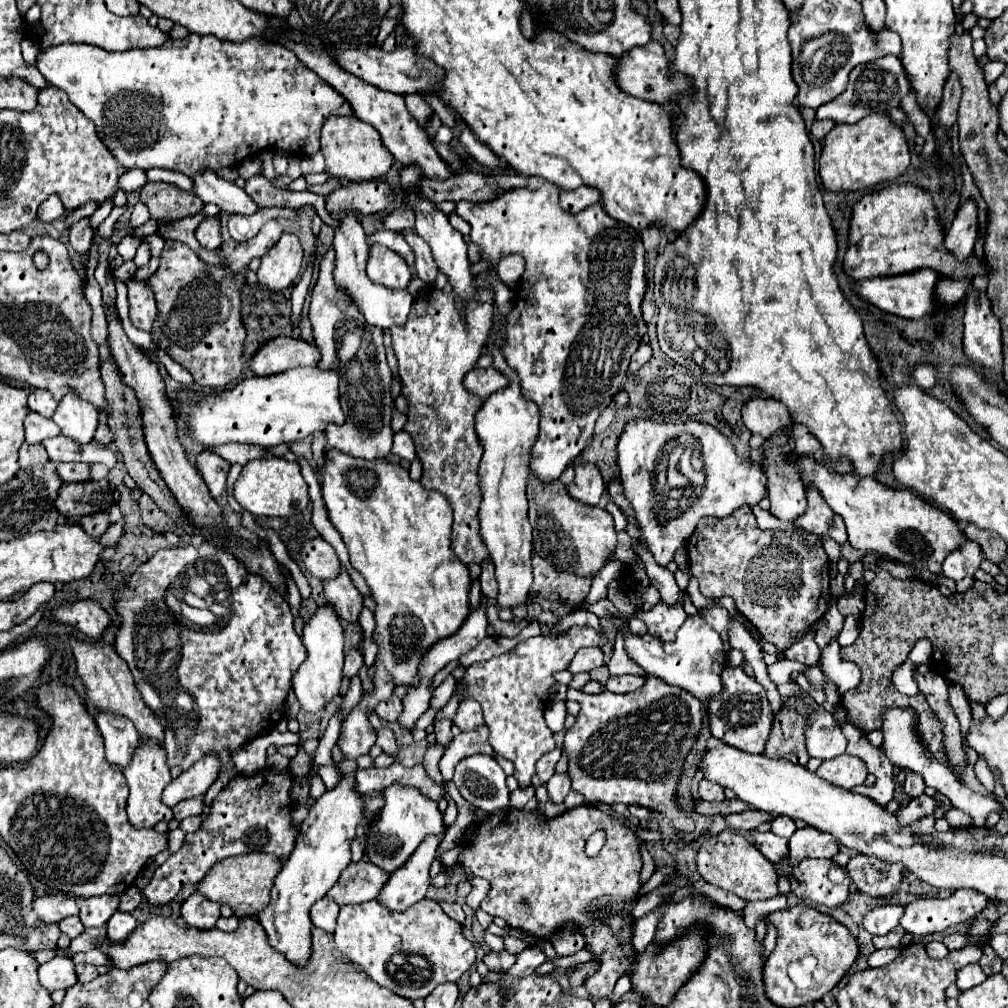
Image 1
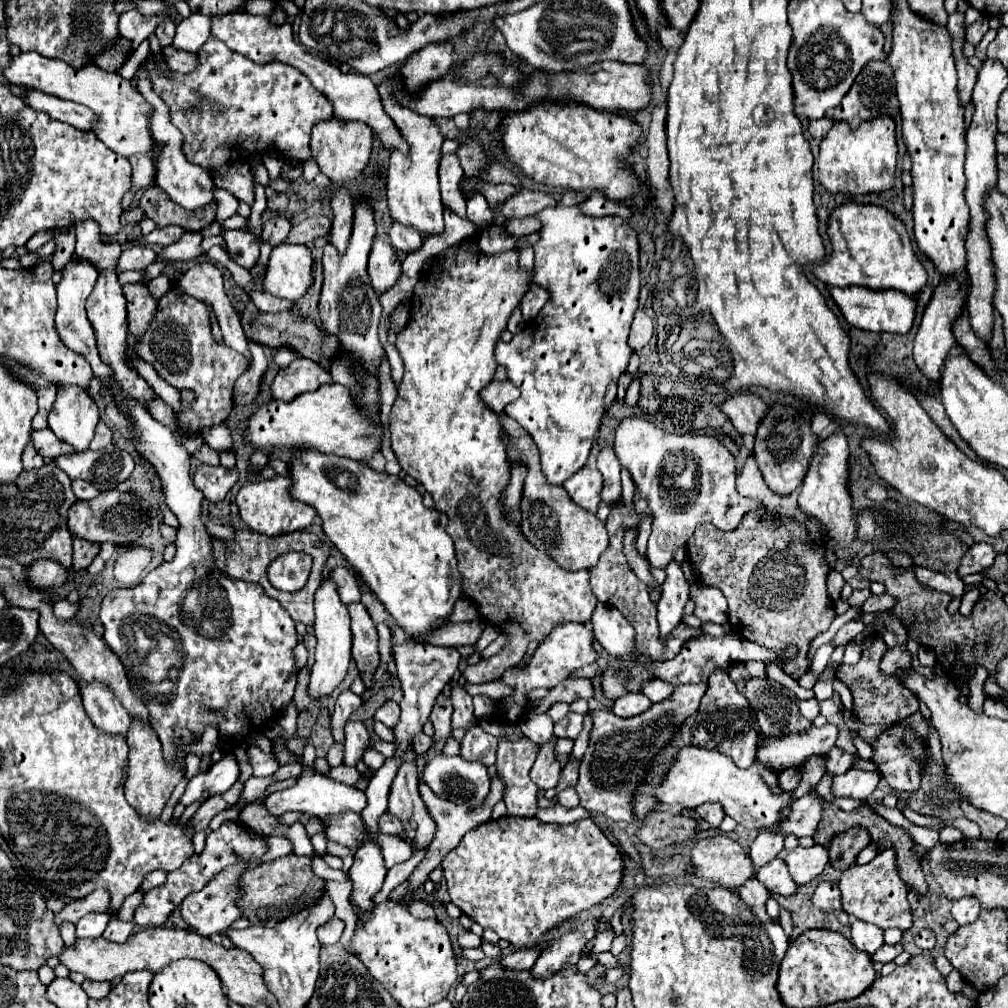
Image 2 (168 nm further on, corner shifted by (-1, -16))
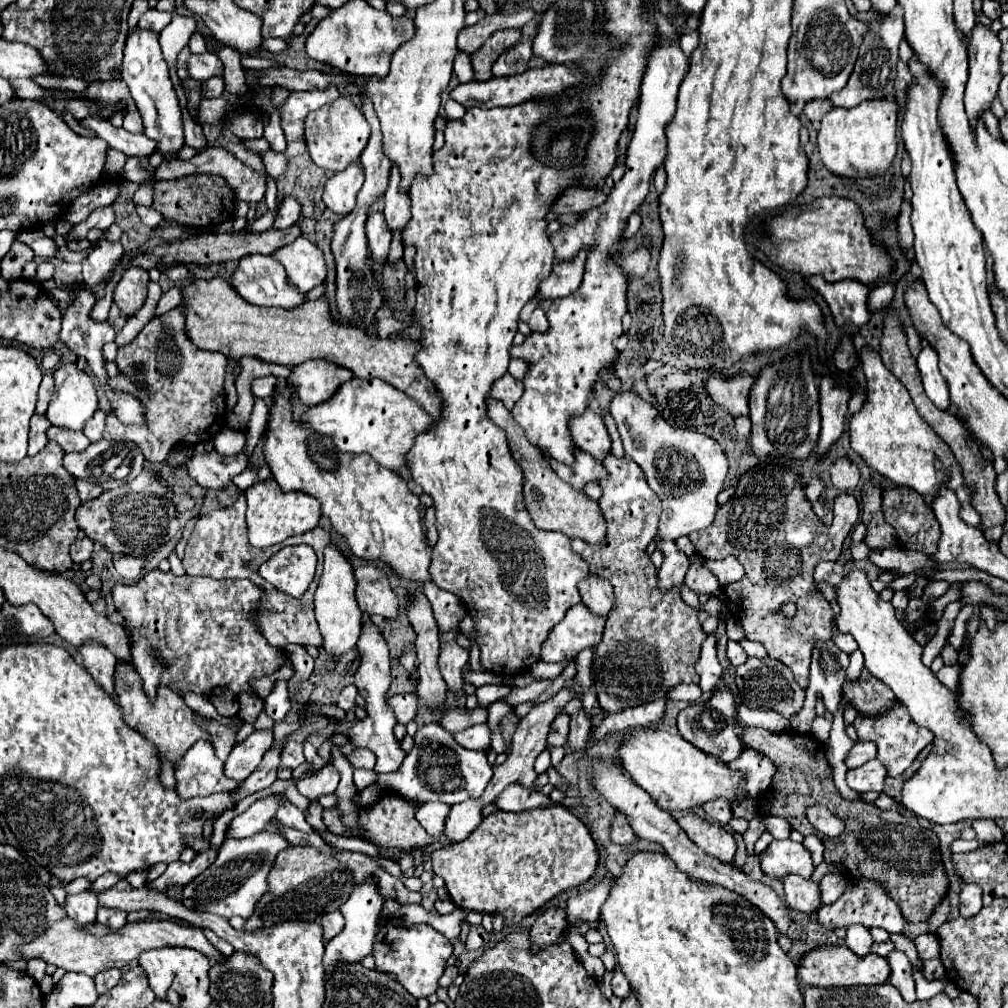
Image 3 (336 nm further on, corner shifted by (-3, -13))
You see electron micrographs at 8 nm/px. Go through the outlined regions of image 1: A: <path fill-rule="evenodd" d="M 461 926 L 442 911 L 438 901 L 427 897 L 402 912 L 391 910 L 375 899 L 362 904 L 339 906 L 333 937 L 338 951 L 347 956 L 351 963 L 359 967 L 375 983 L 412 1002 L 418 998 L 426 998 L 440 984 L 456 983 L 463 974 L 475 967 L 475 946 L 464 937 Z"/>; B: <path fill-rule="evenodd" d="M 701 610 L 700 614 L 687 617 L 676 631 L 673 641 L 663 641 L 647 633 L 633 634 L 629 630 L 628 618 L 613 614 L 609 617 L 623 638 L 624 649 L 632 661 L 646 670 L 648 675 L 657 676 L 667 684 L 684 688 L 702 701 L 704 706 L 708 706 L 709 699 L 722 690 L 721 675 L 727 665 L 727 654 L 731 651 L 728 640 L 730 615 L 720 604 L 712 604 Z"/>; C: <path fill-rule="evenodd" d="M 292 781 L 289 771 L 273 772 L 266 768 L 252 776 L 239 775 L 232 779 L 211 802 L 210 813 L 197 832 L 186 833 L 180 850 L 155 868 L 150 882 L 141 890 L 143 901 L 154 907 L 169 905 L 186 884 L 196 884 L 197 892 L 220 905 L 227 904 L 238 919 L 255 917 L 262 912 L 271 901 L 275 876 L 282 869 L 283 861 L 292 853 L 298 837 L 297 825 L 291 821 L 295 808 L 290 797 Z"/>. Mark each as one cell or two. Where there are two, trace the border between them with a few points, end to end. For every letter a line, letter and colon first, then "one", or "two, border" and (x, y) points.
A: one
B: two, border (700, 613), (701, 617), (721, 637), (722, 650), (726, 654)
C: two, border (283, 860), (264, 851), (250, 851), (226, 857), (218, 861), (197, 885)

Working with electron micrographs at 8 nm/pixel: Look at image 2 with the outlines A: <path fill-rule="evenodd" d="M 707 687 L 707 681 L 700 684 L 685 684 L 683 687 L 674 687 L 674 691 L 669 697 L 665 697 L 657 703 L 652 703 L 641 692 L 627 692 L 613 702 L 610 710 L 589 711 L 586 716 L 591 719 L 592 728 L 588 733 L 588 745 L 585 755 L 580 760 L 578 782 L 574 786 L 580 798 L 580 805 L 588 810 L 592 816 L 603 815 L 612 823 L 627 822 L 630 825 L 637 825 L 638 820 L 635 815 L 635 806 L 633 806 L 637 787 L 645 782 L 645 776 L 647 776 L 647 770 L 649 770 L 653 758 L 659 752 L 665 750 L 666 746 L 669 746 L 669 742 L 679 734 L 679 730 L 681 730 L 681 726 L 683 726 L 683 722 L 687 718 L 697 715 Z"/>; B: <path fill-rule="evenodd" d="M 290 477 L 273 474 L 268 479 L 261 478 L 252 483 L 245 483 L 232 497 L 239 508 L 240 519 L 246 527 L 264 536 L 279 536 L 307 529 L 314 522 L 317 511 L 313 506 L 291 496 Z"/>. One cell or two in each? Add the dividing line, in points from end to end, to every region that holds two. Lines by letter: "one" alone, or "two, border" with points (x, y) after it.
A: two, border (651, 702), (644, 711), (636, 715), (622, 716), (610, 710)
B: one

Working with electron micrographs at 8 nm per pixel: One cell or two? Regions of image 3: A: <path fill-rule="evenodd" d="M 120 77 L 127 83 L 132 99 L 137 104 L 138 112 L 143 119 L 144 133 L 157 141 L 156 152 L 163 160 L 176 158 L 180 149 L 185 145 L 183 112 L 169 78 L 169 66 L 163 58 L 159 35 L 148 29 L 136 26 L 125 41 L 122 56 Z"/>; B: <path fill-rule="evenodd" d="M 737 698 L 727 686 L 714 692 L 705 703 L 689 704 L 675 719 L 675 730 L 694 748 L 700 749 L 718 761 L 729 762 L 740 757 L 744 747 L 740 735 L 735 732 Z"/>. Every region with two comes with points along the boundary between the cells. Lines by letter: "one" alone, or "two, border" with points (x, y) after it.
A: one
B: one

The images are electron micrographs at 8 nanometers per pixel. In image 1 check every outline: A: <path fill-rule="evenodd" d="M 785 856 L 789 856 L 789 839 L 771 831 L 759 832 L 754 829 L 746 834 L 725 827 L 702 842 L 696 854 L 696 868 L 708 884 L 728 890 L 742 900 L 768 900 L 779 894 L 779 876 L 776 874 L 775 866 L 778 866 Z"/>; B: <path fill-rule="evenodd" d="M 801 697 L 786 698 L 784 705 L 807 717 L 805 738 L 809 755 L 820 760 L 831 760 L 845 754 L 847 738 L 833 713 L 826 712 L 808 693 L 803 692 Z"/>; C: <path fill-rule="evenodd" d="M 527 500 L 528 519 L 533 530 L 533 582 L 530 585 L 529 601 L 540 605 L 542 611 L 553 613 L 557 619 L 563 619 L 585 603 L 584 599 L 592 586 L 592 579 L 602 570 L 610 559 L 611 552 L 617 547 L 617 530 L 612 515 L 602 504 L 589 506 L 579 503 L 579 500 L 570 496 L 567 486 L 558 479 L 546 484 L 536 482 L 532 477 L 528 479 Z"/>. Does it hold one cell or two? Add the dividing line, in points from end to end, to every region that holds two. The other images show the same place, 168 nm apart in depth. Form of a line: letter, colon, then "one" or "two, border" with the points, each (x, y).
A: two, border (747, 833), (754, 846), (774, 866)
B: one
C: two, border (533, 551), (548, 560), (560, 571), (582, 575), (591, 579)

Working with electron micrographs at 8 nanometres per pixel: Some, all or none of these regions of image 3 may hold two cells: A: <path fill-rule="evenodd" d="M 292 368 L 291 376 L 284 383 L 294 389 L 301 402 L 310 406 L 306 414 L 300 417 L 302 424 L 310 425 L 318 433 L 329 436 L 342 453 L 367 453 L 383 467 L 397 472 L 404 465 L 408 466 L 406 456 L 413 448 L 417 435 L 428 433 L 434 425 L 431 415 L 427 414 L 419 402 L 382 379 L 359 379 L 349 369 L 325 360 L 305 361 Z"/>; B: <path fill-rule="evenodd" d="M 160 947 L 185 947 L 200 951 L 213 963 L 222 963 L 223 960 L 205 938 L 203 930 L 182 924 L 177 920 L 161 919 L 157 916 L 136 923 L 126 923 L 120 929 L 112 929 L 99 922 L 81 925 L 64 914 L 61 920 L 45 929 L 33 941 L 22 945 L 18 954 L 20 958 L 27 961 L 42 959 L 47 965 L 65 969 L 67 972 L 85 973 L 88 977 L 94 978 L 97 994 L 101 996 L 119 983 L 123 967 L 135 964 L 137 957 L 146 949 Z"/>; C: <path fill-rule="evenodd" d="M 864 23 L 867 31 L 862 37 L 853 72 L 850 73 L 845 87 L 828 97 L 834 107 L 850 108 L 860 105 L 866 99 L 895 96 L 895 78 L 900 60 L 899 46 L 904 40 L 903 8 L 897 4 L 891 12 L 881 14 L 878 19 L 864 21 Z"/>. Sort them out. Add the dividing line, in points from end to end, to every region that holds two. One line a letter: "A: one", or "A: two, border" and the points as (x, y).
A: two, border (354, 377), (347, 380), (328, 400), (310, 406)
B: two, border (120, 969), (113, 967), (101, 970), (94, 978)
C: one

